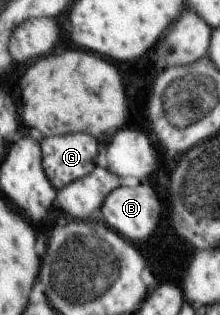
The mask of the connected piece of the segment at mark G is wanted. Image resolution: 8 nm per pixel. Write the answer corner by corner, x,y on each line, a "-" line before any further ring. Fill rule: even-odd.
89,134
45,137
40,146
43,170
56,190
91,174
99,152
97,139

